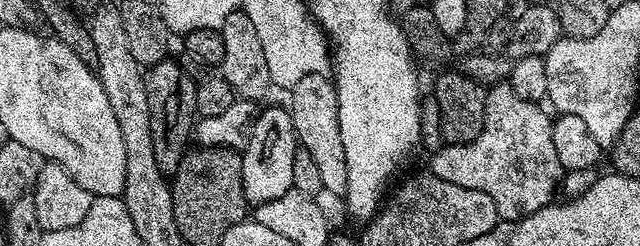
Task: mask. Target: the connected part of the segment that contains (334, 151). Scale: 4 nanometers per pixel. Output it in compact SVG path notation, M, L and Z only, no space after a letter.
M329 74L300 77L300 81L296 81L296 85L289 88L288 95L288 110L301 150L312 153L312 161L316 161L316 166L320 169L323 188L338 197L345 196L348 169L344 161L344 145L340 141L338 98L333 78Z

